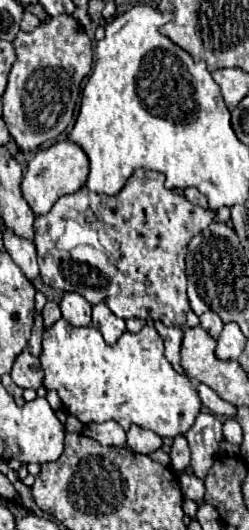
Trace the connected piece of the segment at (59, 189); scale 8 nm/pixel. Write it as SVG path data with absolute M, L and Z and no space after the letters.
M60 141L48 149L40 149L28 161L28 169L22 179L22 195L36 215L46 215L62 195L76 193L80 187L84 187L86 177L88 177L88 157L84 155L84 151L76 147L76 143L72 141Z

